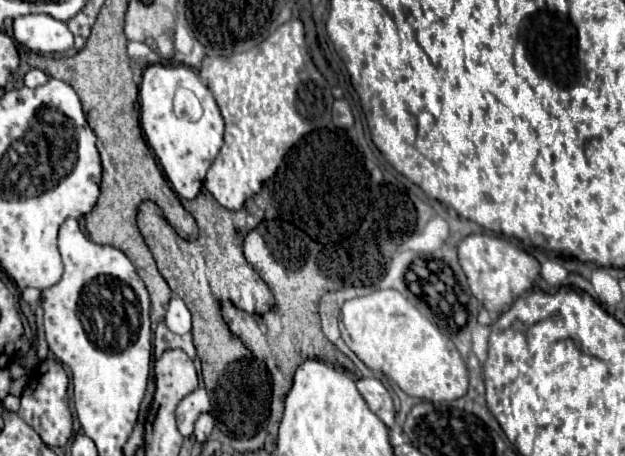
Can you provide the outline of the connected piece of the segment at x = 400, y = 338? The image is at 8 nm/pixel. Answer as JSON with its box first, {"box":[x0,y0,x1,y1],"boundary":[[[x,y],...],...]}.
{"box":[340,290,468,402],"boundary":[[[376,290],[368,296],[346,300],[340,316],[340,334],[346,346],[372,370],[380,370],[394,380],[406,394],[428,402],[452,402],[462,398],[468,390],[466,364],[448,336],[444,336],[412,302],[408,302],[398,290]]]}

